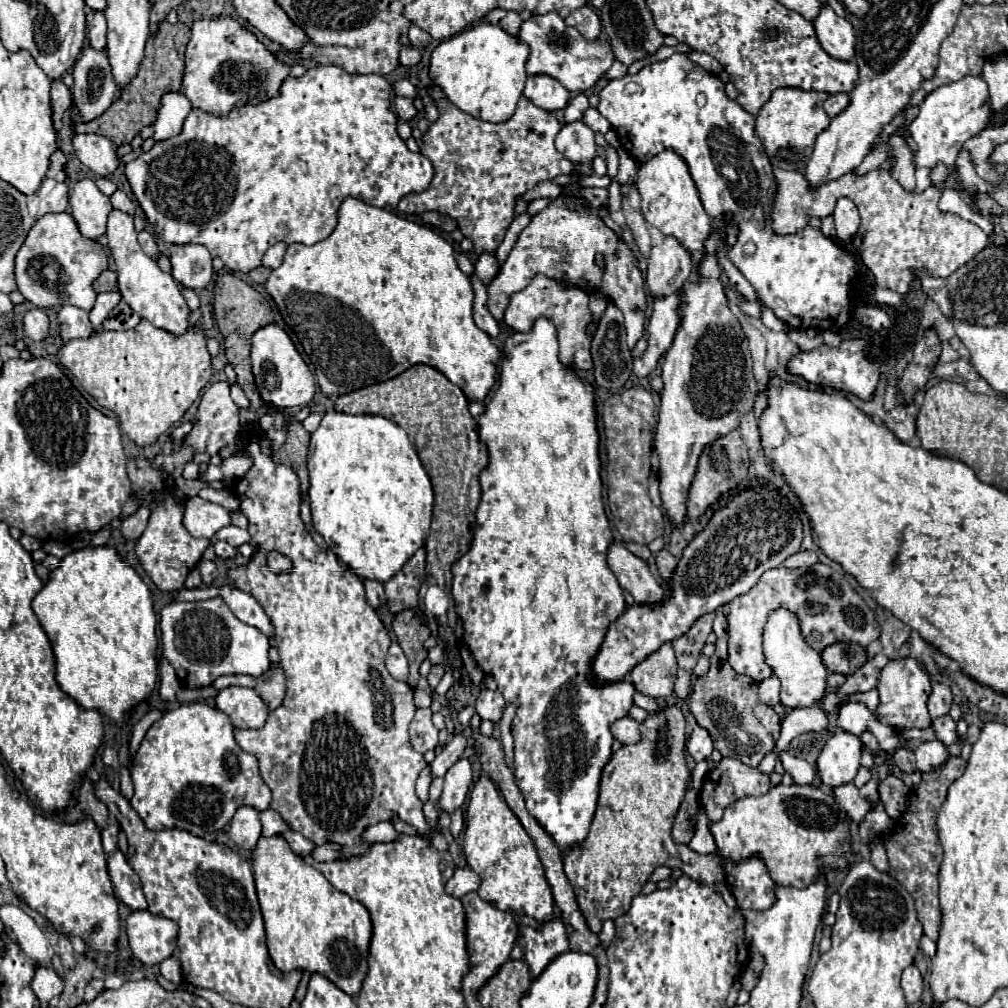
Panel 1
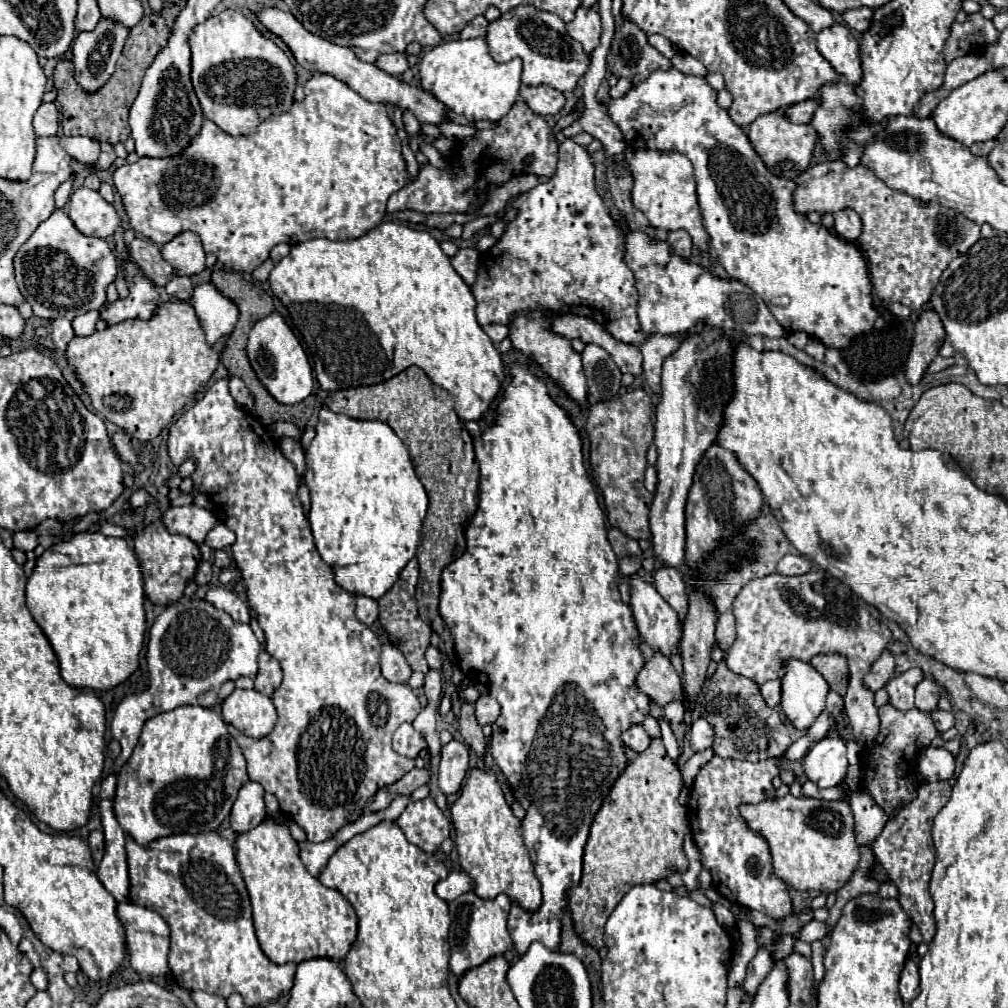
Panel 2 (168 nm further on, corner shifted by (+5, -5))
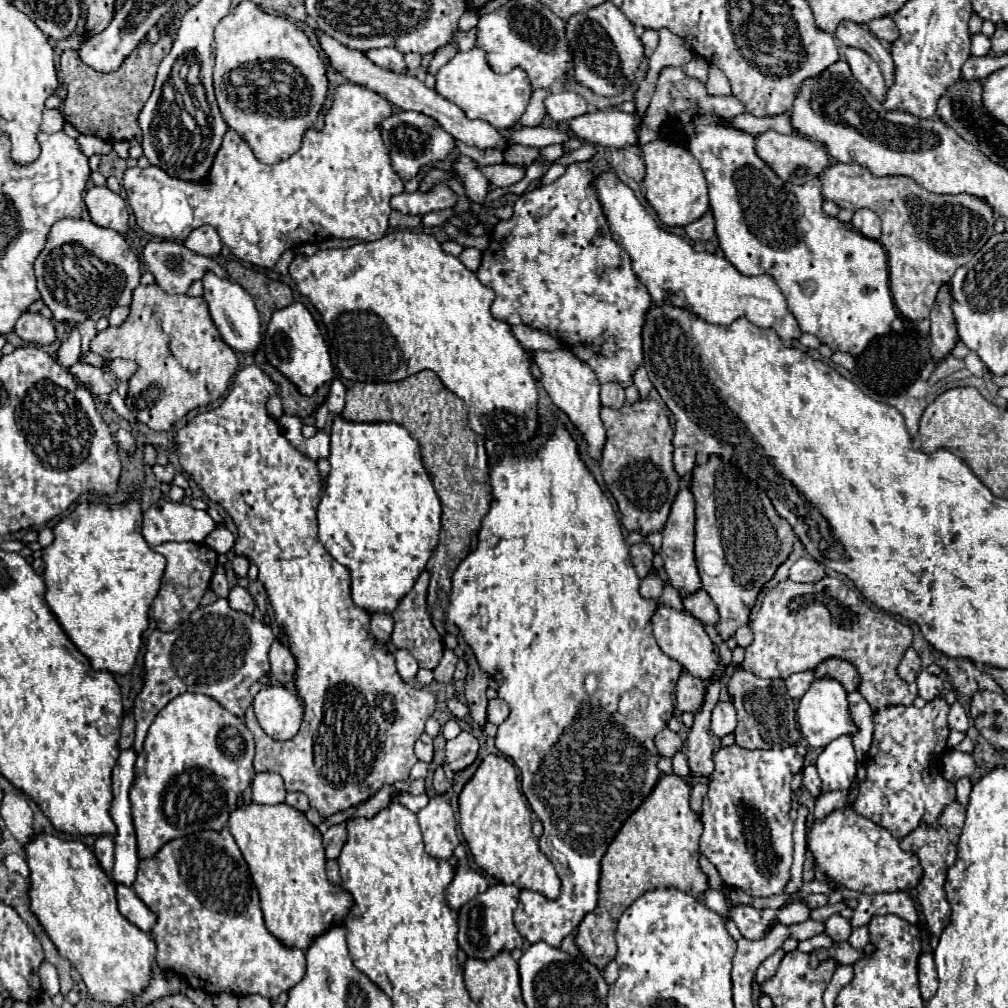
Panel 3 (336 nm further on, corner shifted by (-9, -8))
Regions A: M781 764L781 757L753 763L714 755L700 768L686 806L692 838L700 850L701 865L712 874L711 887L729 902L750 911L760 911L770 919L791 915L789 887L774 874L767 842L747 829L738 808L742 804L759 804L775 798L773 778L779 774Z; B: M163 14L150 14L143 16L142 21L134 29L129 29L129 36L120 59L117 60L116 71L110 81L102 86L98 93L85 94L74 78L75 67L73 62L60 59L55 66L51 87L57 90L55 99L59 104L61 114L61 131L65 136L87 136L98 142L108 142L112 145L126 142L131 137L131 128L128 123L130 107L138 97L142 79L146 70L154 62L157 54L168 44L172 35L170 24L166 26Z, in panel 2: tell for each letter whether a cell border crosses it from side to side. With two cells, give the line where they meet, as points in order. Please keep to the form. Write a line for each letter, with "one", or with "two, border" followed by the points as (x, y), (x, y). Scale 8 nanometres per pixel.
A: one
B: one

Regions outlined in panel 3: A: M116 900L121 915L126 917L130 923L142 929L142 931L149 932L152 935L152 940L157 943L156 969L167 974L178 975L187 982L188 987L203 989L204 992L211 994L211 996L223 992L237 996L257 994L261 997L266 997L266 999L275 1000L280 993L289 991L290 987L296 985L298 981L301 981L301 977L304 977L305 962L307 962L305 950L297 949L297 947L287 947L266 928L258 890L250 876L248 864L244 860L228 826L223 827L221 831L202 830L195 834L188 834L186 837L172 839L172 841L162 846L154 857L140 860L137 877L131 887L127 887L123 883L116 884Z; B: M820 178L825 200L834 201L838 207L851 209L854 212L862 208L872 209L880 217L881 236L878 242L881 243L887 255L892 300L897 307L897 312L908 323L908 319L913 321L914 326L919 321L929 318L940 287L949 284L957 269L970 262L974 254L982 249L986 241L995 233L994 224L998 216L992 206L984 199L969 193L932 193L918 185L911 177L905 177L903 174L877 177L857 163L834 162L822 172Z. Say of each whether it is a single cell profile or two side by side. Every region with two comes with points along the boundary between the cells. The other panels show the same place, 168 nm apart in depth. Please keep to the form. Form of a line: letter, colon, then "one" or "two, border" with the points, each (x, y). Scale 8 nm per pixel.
A: two, border (131, 885), (135, 894), (155, 915), (155, 923), (149, 931)
B: one

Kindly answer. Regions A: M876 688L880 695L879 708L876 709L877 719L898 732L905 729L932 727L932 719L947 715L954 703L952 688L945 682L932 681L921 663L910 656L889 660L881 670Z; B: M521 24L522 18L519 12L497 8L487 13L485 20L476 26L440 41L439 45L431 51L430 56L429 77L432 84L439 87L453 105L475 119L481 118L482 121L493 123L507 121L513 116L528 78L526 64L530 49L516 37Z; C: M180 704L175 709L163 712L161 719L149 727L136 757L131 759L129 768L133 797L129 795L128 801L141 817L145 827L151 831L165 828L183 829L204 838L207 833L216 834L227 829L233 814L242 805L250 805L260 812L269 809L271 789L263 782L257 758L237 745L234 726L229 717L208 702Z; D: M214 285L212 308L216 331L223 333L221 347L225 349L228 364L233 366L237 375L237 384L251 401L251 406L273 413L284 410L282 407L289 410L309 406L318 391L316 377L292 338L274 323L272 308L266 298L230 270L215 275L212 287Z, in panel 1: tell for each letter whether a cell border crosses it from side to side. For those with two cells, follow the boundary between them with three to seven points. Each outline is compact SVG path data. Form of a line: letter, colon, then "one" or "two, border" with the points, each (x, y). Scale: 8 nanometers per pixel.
A: two, border (933, 681), (926, 701), (928, 716), (931, 719)
B: two, border (485, 20), (497, 24), (515, 36)
C: one
D: two, border (273, 322), (265, 324), (250, 337), (249, 358), (257, 392), (266, 403), (280, 409)

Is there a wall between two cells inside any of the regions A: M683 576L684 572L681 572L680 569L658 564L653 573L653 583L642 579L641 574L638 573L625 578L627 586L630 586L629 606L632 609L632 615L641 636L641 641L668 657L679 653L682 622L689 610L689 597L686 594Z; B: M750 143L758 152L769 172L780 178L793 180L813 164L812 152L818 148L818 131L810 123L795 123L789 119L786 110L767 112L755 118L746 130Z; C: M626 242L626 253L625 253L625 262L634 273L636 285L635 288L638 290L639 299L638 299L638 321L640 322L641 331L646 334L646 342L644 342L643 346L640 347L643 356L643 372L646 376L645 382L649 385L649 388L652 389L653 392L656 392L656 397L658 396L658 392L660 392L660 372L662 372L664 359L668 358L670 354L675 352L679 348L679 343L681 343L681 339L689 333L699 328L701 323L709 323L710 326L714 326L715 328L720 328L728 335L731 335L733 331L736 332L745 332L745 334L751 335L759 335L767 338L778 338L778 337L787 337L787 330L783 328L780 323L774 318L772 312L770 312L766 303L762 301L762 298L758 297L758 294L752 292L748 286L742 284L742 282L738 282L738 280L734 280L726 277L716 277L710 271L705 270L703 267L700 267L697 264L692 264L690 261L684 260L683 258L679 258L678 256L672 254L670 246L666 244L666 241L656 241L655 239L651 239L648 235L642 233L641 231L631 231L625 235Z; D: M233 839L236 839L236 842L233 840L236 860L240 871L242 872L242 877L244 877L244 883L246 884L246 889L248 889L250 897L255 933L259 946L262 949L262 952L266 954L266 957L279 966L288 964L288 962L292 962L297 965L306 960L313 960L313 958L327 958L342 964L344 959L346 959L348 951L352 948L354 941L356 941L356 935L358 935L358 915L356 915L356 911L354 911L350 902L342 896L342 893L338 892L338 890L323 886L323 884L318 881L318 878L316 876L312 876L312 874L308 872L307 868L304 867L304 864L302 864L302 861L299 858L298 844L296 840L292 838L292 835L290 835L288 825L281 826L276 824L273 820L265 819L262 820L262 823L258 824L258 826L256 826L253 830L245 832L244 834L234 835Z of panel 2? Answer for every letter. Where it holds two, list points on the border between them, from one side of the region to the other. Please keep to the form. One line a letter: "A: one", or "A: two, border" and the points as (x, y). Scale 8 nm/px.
A: two, border (653, 583), (652, 585), (659, 595), (675, 611), (681, 622)
B: one
C: two, border (685, 335), (683, 333), (678, 336), (654, 333), (647, 336)
D: one

